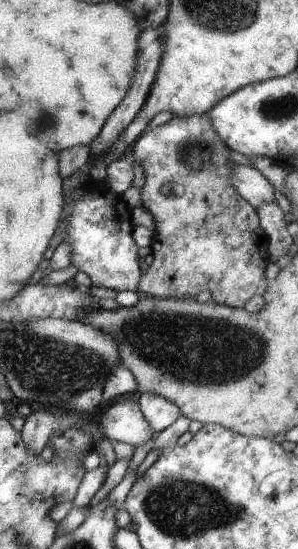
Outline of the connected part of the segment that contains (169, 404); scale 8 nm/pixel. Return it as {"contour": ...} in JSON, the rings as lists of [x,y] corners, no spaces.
{"contour":[[[142,393],[137,403],[152,433],[160,433],[180,416],[178,407],[173,401],[168,401],[156,394]]]}

